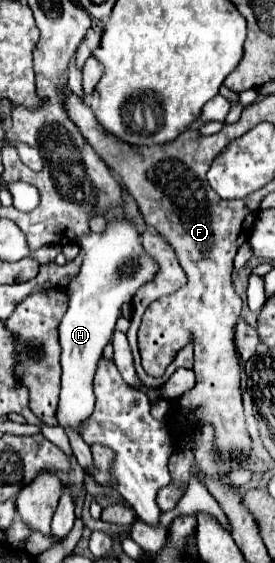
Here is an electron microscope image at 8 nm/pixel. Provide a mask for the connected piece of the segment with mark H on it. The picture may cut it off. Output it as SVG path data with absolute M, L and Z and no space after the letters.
M114 219L106 225L106 231L102 235L90 233L78 241L78 245L84 247L86 255L80 273L66 287L70 293L70 305L60 323L62 389L56 407L58 425L70 427L76 433L80 433L82 423L94 411L94 373L102 359L104 347L112 339L120 307L124 301L130 301L138 287L150 281L158 271L156 263L144 253L138 237L140 235L130 221Z

